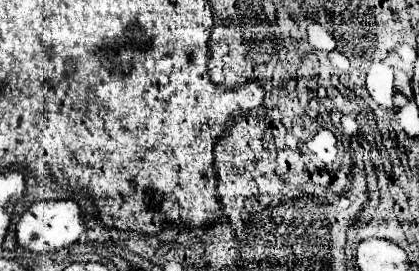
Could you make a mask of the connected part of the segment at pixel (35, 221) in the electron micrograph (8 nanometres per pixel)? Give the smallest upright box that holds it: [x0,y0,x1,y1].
[16,198,86,252]

